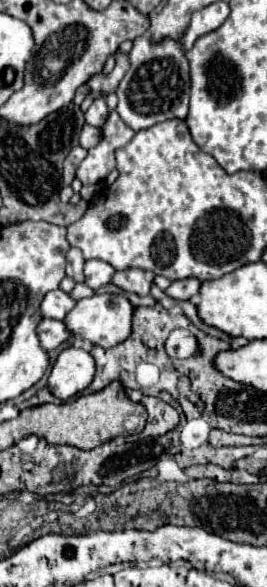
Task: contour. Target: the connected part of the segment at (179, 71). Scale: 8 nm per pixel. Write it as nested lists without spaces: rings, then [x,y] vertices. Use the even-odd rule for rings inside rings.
[[[137,36],[129,52],[129,70],[117,86],[121,120],[135,132],[165,122],[167,118],[187,118],[189,112],[189,60],[181,44],[173,38],[153,42],[149,36]]]

